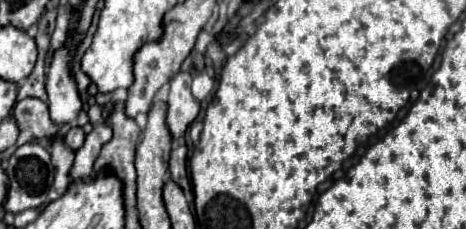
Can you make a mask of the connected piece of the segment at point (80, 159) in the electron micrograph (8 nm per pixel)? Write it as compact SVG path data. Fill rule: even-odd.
M97 124L93 128L93 132L85 136L83 146L75 152L75 162L71 166L69 180L83 180L83 178L91 176L93 162L99 154L99 146L103 146L103 142L107 142L107 138L111 138L111 130L107 130L107 124Z

